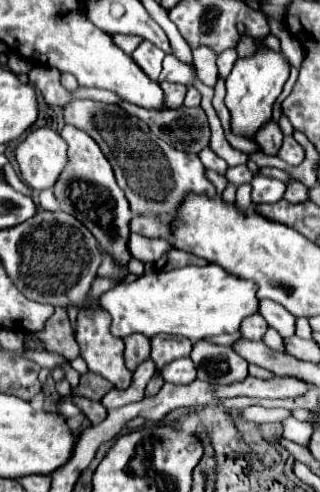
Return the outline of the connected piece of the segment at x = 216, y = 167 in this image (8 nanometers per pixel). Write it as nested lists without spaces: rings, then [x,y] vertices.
[[[204,148],[200,154],[200,160],[202,160],[202,164],[204,164],[204,168],[208,168],[208,170],[214,170],[214,172],[218,172],[218,174],[226,174],[226,170],[228,170],[228,164],[222,160],[222,158],[218,158],[210,148]]]

